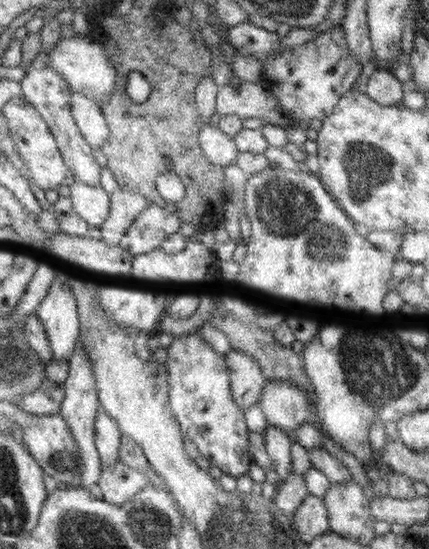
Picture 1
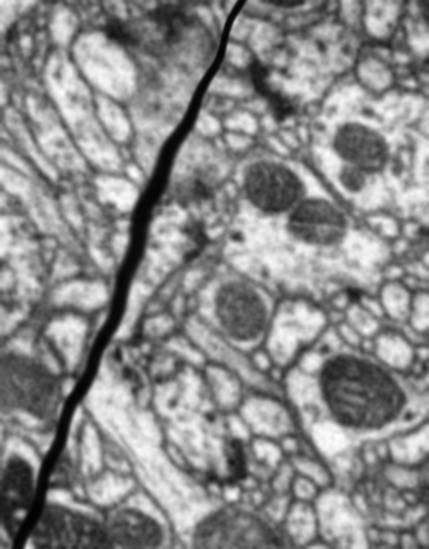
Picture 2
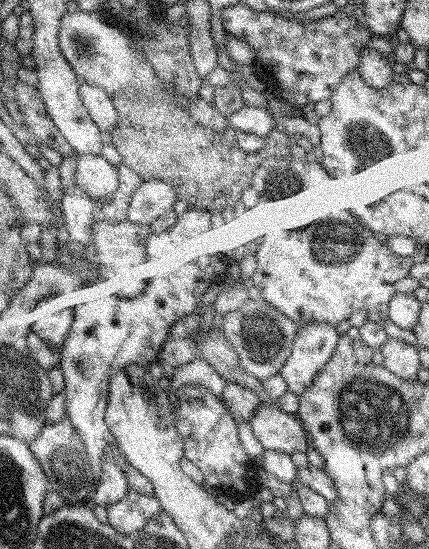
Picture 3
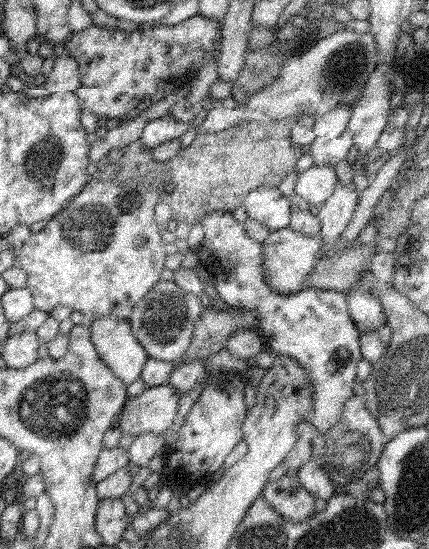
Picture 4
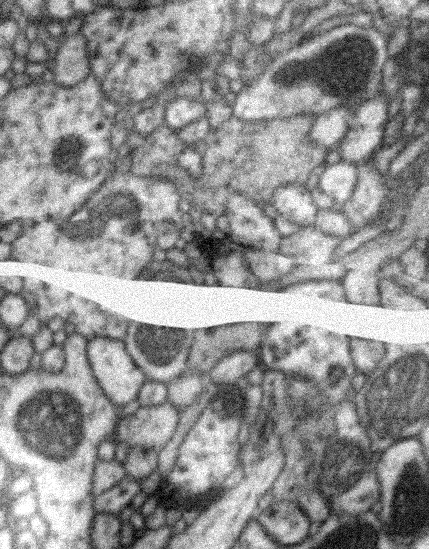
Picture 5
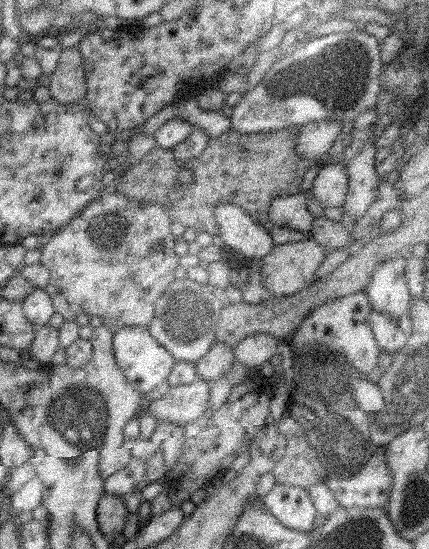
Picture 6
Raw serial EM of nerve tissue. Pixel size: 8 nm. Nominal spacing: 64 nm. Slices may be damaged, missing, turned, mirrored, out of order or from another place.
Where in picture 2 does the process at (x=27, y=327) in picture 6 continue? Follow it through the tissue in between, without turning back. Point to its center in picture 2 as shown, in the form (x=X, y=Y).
(x=428, y=313)

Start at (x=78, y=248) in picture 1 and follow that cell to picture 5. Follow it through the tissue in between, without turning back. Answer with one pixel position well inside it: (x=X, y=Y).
(x=304, y=257)

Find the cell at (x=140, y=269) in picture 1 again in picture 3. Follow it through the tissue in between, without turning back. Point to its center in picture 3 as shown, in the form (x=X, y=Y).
(x=109, y=331)

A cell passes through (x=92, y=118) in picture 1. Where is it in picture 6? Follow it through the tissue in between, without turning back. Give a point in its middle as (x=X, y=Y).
(x=312, y=142)

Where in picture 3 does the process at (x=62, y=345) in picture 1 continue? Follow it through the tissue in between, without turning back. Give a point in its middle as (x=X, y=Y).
(x=55, y=321)

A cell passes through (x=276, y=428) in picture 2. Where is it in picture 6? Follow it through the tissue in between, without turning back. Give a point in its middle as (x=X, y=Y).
(x=181, y=404)

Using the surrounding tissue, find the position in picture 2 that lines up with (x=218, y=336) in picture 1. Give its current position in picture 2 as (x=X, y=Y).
(x=196, y=350)

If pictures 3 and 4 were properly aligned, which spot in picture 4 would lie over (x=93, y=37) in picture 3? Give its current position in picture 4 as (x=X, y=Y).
(x=339, y=53)

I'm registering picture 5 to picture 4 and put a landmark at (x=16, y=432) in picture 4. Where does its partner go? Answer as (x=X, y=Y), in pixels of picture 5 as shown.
(x=10, y=445)

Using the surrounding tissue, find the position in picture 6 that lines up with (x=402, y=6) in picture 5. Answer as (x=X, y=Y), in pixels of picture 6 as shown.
(x=397, y=9)

